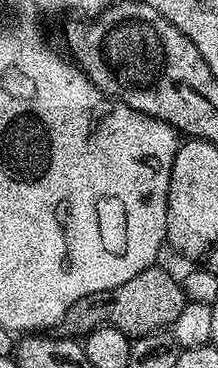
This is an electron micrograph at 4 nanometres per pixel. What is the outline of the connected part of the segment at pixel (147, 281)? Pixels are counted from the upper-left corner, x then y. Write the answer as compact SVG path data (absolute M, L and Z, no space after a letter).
M153 264L138 272L138 276L126 280L126 284L118 284L118 288L104 294L91 294L75 302L66 312L62 326L72 336L86 336L99 326L113 326L133 340L171 327L172 322L178 320L185 301L181 279L163 270L160 264Z

